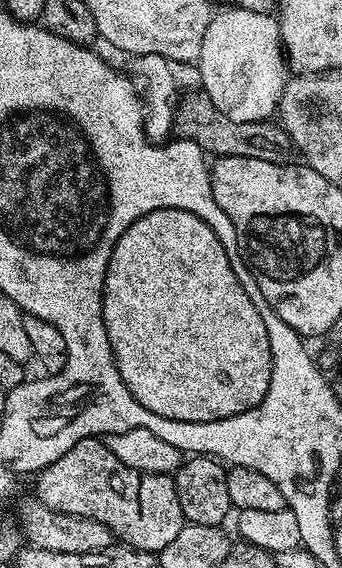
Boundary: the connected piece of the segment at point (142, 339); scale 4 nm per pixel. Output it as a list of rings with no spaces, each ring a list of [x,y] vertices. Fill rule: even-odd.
[[[150,210],[118,238],[106,266],[102,318],[122,382],[155,416],[195,424],[214,422],[258,406],[270,390],[272,355],[266,322],[242,290],[218,234],[190,210]]]

